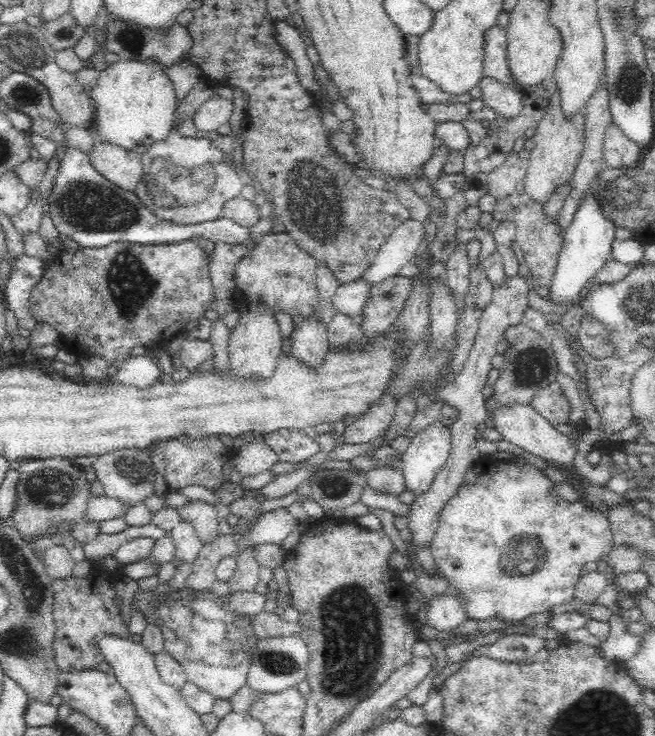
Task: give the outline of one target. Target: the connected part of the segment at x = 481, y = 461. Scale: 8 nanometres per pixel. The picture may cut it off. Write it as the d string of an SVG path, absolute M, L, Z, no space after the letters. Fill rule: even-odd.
M481 455L478 460L470 467L470 470L466 472L466 476L464 476L463 481L458 485L456 492L452 495L452 498L446 502L444 510L442 510L441 518L439 521L439 526L436 534L434 534L434 538L432 538L432 542L430 542L429 548L432 551L432 555L434 556L434 561L436 567L443 572L445 575L445 579L448 580L455 588L459 589L461 597L459 598L460 603L466 607L466 611L468 611L468 617L472 617L478 620L484 620L487 618L498 617L504 621L514 621L518 622L524 620L526 618L531 618L533 614L538 614L547 611L549 608L556 606L556 604L564 604L571 599L575 599L575 590L576 584L580 581L580 574L582 568L585 568L589 563L598 563L601 559L606 558L606 562L608 563L608 556L612 553L612 550L615 548L614 534L610 525L610 520L608 518L604 518L602 514L602 510L592 510L584 506L584 504L580 504L579 501L569 502L561 498L555 491L554 486L555 482L552 482L548 477L542 473L538 468L534 467L534 465L526 464L516 464L516 466L510 466L509 464L501 464L501 462L497 462L497 460L493 460L490 455L483 456Z

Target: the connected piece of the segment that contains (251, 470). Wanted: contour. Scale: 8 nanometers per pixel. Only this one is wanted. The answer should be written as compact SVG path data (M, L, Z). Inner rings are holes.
M261 439L245 444L233 458L233 468L241 476L254 476L267 470L278 460L277 454Z

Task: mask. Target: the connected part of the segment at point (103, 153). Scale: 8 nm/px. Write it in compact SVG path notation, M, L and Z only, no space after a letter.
M96 141L89 157L94 169L122 190L135 192L143 182L143 161L140 154L107 142Z

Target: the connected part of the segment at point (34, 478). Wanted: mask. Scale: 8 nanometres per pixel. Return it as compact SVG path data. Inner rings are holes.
M48 457L26 459L18 466L19 477L15 484L16 504L10 514L10 523L16 528L22 539L38 537L57 525L66 525L70 536L78 543L95 540L101 534L101 522L89 522L87 520L88 500L92 498L90 492L90 480L84 477L83 469L76 466L71 459L62 457Z

